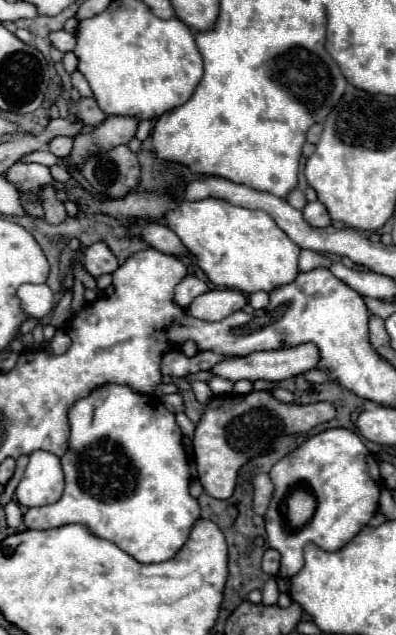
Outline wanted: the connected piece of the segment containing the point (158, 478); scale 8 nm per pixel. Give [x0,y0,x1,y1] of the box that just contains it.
[24,385,200,563]

